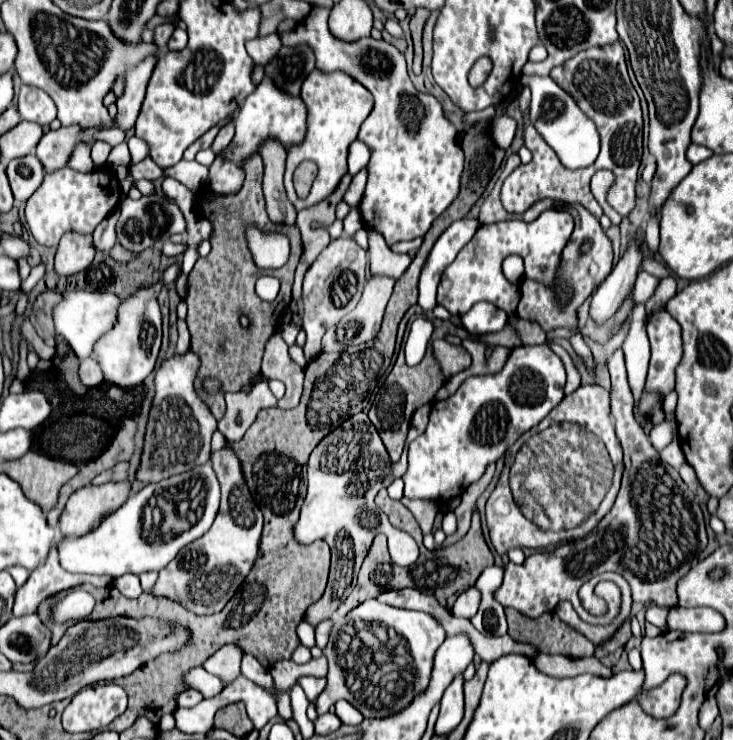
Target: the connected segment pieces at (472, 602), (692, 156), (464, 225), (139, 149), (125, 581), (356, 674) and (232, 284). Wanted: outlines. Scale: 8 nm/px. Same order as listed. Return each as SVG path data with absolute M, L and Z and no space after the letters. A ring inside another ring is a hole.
M477 588L465 590L453 604L453 610L451 610L453 616L457 616L457 618L471 618L471 616L475 616L475 612L479 608L480 598L481 595L480 592L477 592Z
M691 144L689 150L687 150L687 158L689 158L691 164L699 164L699 162L703 162L703 160L707 160L711 154L713 154L713 152L711 152L709 148L699 146L699 144Z
M471 218L457 220L435 242L419 278L419 306L427 312L427 316L431 316L431 310L437 304L435 294L443 270L455 260L457 252L475 236L479 226L481 226L479 220L471 220Z
M131 136L129 140L127 140L127 144L129 144L129 152L131 152L131 164L135 164L135 162L141 162L143 158L147 158L149 156L149 144L145 142L145 140L139 140L137 136Z
M123 574L123 576L119 576L115 582L113 582L117 588L119 588L119 592L123 594L123 596L127 596L127 598L139 598L141 596L141 582L139 582L139 578L135 576L135 574Z
M367 602L367 606L371 604L371 612L365 610L365 614L361 616L357 608L355 614L351 612L345 622L337 622L331 636L329 636L329 644L325 648L325 656L329 658L329 674L327 674L327 688L319 694L317 698L317 714L326 714L329 708L339 700L345 698L347 702L351 702L363 716L367 718L383 718L383 716L393 716L395 712L401 712L403 708L407 708L407 704L411 704L411 700L415 700L415 696L419 696L421 692L425 692L429 680L431 680L431 668L433 668L433 656L437 652L437 648L443 644L445 640L445 628L443 624L439 624L431 614L427 612L413 612L413 610L399 610L399 608L391 608L391 606L381 606L381 612L375 612L375 602ZM355 622L383 622L387 628L387 636L371 636L373 640L365 640L365 636L357 630Z
M253 156L247 160L247 180L239 194L235 196L221 196L213 202L207 202L207 198L201 194L197 198L197 208L205 208L203 204L209 204L207 218L213 222L215 232L211 238L211 252L207 258L199 258L195 268L189 274L189 296L185 298L189 304L187 314L187 326L191 332L191 352L199 356L199 372L195 378L197 394L201 394L201 400L211 408L213 416L217 420L223 418L225 402L221 394L207 396L201 390L201 380L205 376L217 376L223 380L225 392L239 392L243 386L251 386L251 382L261 374L261 358L265 352L267 340L277 332L281 324L281 312L287 310L291 302L291 286L293 286L293 274L301 260L303 242L297 226L285 226L283 232L291 240L291 256L287 264L275 272L263 272L263 268L255 268L255 262L251 260L251 252L247 252L247 240L243 240L243 224L255 224L257 228L263 228L267 232L267 224L271 226L265 202L263 202L263 160L261 156ZM261 276L275 276L281 282L279 296L273 302L265 302L255 292L255 282ZM239 314L245 314L251 324L249 328L243 328L239 324ZM221 338L221 346L225 340L225 352L217 348L217 340Z

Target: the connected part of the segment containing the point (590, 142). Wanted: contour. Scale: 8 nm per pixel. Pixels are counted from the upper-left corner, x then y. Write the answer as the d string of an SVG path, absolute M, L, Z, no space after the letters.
M549 76L521 78L521 82L529 84L533 94L533 102L529 106L529 120L535 126L535 130L545 138L545 142L555 150L561 164L569 170L591 166L599 154L599 134L595 124L581 112L575 100L563 88L559 88Z

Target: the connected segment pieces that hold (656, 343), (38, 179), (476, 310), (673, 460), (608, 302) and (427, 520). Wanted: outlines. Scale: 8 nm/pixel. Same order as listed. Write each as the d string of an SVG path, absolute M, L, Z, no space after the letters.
M665 310L653 312L647 318L647 334L651 340L649 374L675 374L675 368L683 358L679 322Z
M35 158L35 170L23 172L23 174L21 172L9 172L7 178L9 178L9 184L11 184L15 200L25 202L39 188L39 184L43 182L43 166Z
M479 302L465 316L461 316L461 322L471 334L493 334L503 330L507 324L507 314L493 304Z
M679 439L673 440L665 450L661 450L661 458L675 468L679 468L685 462L685 456L679 448Z
M631 244L625 256L617 262L613 272L609 274L609 278L593 294L591 318L595 322L601 324L615 314L615 310L621 306L621 302L625 300L637 278L639 264L641 264L641 250L637 248L637 244Z
M405 497L401 498L401 502L413 513L417 522L419 522L419 526L421 526L423 534L433 532L433 520L435 520L435 514L439 510L439 506L435 502L430 500L409 500Z

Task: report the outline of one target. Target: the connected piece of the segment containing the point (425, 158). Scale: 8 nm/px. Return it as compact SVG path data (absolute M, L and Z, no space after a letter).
M313 8L311 14L303 22L299 22L293 32L279 34L281 42L283 46L309 44L315 50L319 70L325 70L325 72L343 70L351 74L355 80L359 80L373 94L375 108L371 116L365 120L365 124L361 126L357 136L361 142L369 144L369 148L373 150L369 166L367 166L369 178L367 178L367 186L361 200L361 216L363 216L363 222L367 224L365 228L371 226L377 232L381 232L389 246L399 240L419 238L429 230L431 222L455 200L459 192L459 176L463 170L463 150L457 142L457 128L445 118L441 104L431 94L423 94L415 90L415 86L411 84L407 76L405 58L397 48L393 48L385 40L373 40L371 36L361 38L353 44L341 42L331 36L327 28L327 16L329 16L327 8Z

